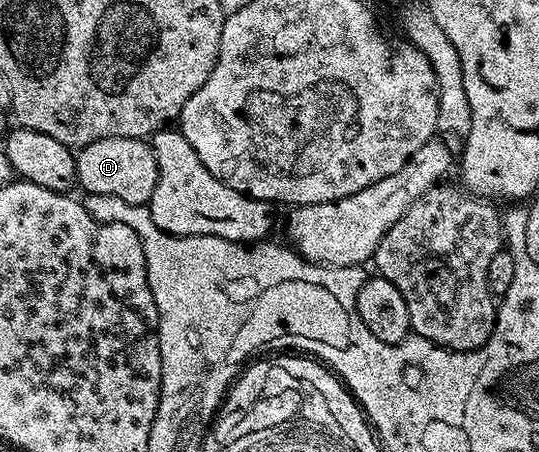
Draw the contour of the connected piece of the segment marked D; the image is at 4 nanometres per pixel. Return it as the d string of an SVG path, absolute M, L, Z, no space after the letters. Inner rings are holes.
M106 137L79 148L75 156L76 181L81 188L85 187L88 195L106 193L139 207L152 200L154 185L158 185L158 161L151 142L130 137Z

